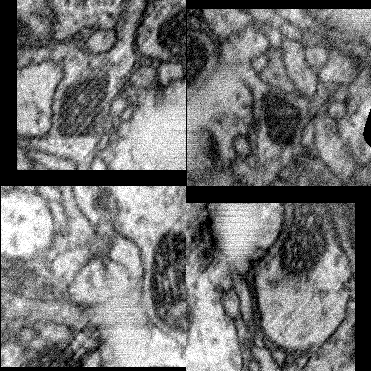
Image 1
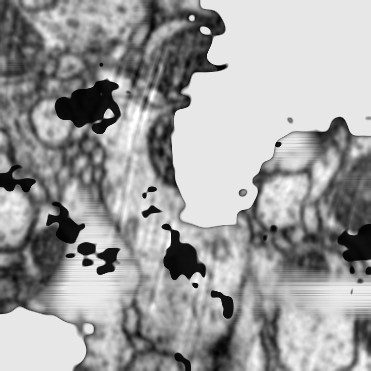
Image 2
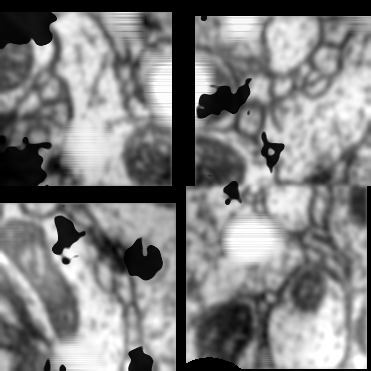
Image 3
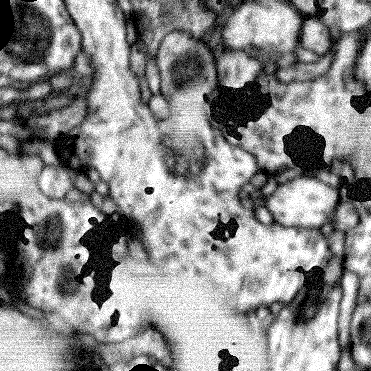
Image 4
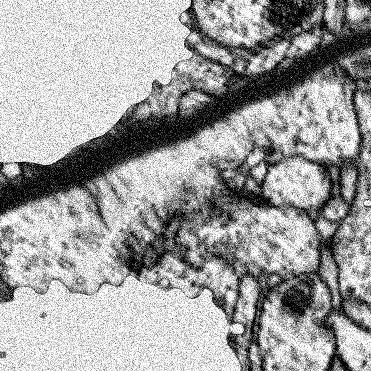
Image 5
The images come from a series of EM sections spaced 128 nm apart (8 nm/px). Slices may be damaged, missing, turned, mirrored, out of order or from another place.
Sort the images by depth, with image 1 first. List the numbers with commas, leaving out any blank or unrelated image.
1, 2, 3, 4, 5

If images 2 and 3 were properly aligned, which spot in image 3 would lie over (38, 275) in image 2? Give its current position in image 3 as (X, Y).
(39, 294)

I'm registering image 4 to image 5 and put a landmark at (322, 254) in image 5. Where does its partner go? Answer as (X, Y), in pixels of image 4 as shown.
(333, 271)

